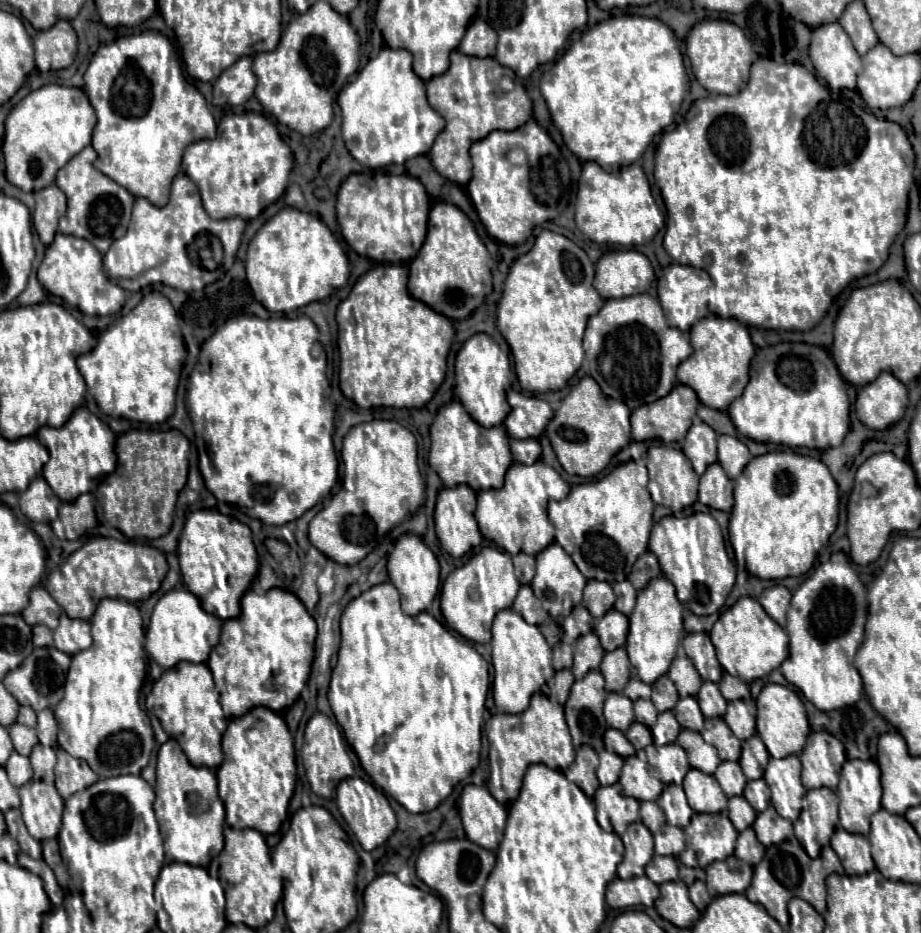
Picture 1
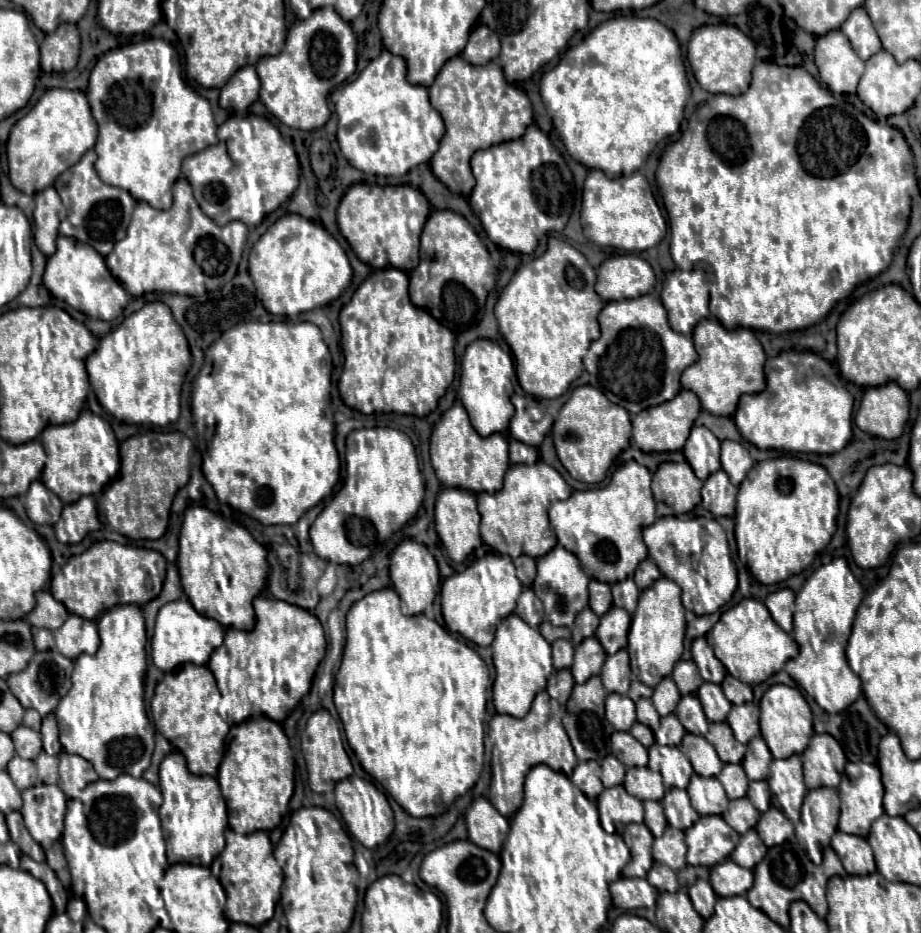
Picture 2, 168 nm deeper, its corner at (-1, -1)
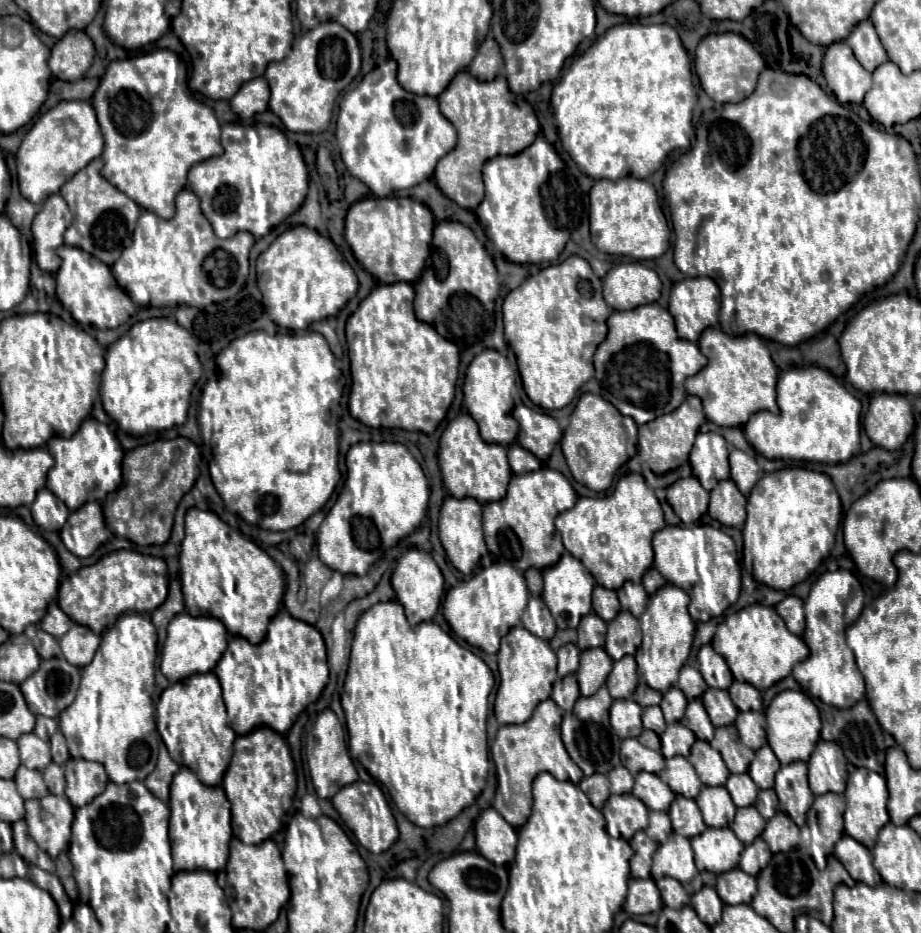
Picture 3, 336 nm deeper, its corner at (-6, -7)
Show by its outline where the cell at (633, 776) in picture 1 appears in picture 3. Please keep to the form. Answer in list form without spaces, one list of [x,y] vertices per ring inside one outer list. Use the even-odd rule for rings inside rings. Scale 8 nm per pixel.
[[[640,771],[636,775],[632,793],[640,797],[640,801],[644,801],[644,805],[648,805],[650,811],[668,811],[670,803],[676,797],[672,789],[668,789],[668,785],[658,775],[646,771]]]

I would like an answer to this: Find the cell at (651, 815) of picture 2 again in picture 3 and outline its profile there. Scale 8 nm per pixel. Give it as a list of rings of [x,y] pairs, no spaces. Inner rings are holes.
[[[650,811],[650,825],[646,829],[648,837],[652,837],[656,843],[664,843],[672,835],[672,823],[668,813],[656,813]]]

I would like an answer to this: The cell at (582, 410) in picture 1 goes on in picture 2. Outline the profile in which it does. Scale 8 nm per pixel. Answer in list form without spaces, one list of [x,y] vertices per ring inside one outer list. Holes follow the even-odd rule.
[[[581,385],[561,407],[551,435],[559,461],[569,475],[585,483],[599,483],[605,479],[613,459],[631,443],[631,417],[625,407],[611,403],[597,387]]]

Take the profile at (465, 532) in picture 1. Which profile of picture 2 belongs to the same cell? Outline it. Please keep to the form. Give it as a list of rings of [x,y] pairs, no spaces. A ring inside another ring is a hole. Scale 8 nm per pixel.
[[[443,489],[437,497],[437,505],[435,505],[435,529],[437,535],[443,543],[443,547],[447,549],[449,557],[455,563],[465,561],[465,557],[483,545],[481,535],[479,535],[479,511],[477,511],[477,501],[475,501],[475,493],[465,491],[465,489]]]

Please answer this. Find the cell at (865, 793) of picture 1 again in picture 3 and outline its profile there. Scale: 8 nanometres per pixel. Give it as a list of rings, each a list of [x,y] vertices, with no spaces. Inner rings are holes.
[[[852,769],[848,777],[848,787],[844,791],[846,799],[846,813],[844,813],[844,827],[850,837],[856,837],[862,845],[872,849],[876,845],[878,831],[890,821],[886,801],[888,801],[888,789],[886,779],[874,771],[868,769]]]

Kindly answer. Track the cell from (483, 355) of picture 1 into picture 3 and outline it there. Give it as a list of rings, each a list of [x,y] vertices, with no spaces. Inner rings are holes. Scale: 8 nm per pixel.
[[[484,349],[480,355],[472,359],[468,365],[466,377],[464,377],[464,407],[472,415],[472,419],[478,423],[480,437],[488,443],[498,445],[510,445],[516,439],[518,433],[518,422],[512,415],[512,409],[519,403],[516,384],[517,375],[515,368],[508,363],[504,355],[500,355],[494,349]]]

